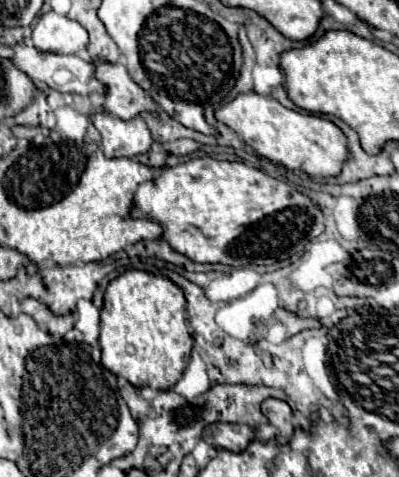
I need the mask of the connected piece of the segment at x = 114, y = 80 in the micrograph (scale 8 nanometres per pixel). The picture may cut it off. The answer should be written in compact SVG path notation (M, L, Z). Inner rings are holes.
M93 61L97 65L97 79L107 85L107 95L105 95L105 109L121 119L133 119L139 113L153 113L159 115L161 107L153 103L145 95L145 91L129 77L125 65L111 65L103 61Z

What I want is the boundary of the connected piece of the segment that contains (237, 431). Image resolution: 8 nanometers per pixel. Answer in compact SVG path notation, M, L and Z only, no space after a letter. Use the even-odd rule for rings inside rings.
M213 423L203 431L203 441L217 449L229 449L233 453L245 451L245 447L255 439L255 429L239 423Z

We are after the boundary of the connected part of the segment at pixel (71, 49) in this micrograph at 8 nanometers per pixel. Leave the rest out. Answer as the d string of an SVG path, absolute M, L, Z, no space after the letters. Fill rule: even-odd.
M49 11L37 21L31 41L41 51L77 53L89 45L89 33L77 21Z

